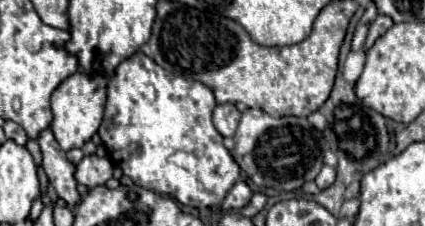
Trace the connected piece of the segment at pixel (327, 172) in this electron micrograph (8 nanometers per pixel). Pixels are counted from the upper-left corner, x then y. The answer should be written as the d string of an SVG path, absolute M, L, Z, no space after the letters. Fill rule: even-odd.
M324 165L322 167L322 171L318 173L318 177L316 177L316 185L320 187L320 189L326 189L326 187L330 187L332 185L332 181L336 179L336 169L334 167L328 167L328 165Z

